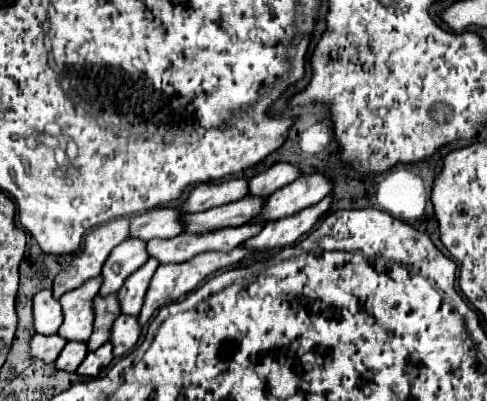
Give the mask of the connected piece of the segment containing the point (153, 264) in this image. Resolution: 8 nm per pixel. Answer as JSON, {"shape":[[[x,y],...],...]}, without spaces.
{"shape":[[[148,259],[136,273],[132,273],[126,279],[126,283],[116,293],[118,305],[120,305],[120,313],[124,313],[124,315],[138,315],[140,313],[142,297],[146,293],[146,285],[148,285],[150,277],[154,275],[156,267],[158,267],[158,261]]]}

